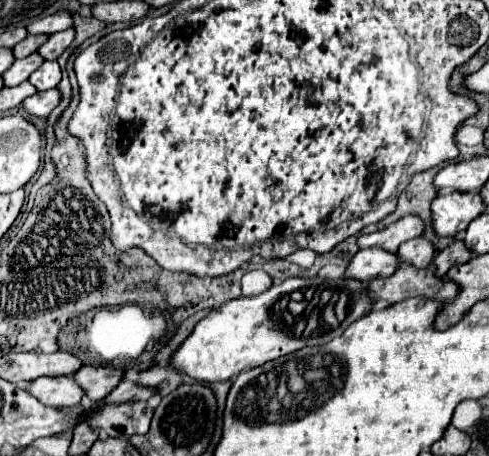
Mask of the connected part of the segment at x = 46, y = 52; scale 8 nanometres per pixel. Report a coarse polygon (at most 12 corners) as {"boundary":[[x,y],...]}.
{"boundary":[[73,28],[51,34],[37,50],[43,60],[57,60],[73,42]]}

